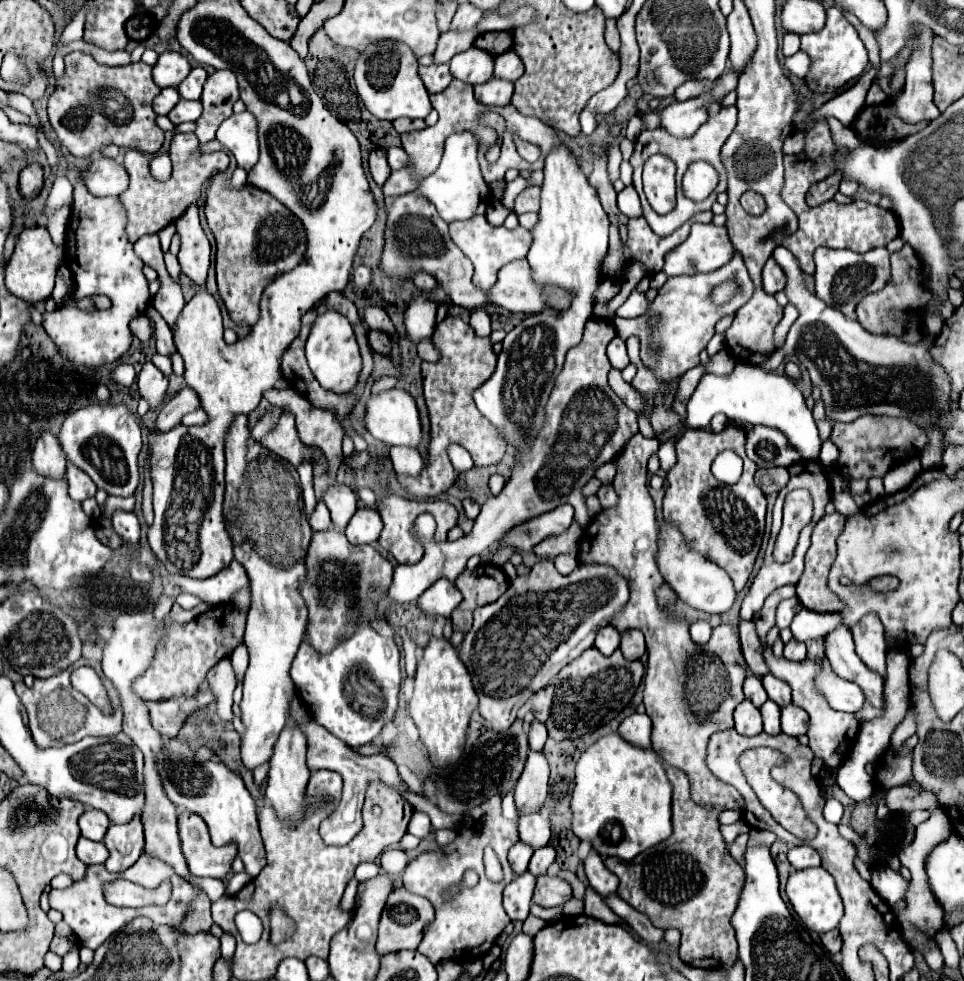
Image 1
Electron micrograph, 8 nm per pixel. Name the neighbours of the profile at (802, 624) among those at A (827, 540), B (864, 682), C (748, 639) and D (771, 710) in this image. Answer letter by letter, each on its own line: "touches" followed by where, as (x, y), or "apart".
A: touches (820, 611)
B: touches (834, 630)
C: apart
D: apart

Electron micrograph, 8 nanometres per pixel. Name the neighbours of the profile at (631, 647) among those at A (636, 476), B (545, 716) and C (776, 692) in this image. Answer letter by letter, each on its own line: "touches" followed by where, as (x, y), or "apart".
A: touches (641, 633)
B: touches (625, 658)
C: apart

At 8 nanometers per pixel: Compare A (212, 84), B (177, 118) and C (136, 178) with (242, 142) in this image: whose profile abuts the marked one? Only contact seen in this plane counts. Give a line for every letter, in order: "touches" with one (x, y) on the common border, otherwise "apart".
A: touches (221, 123)
B: apart
C: touches (227, 152)

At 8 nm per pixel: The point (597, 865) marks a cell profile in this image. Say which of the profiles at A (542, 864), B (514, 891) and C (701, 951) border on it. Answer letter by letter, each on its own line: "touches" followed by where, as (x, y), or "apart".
A: apart
B: apart
C: touches (613, 873)

